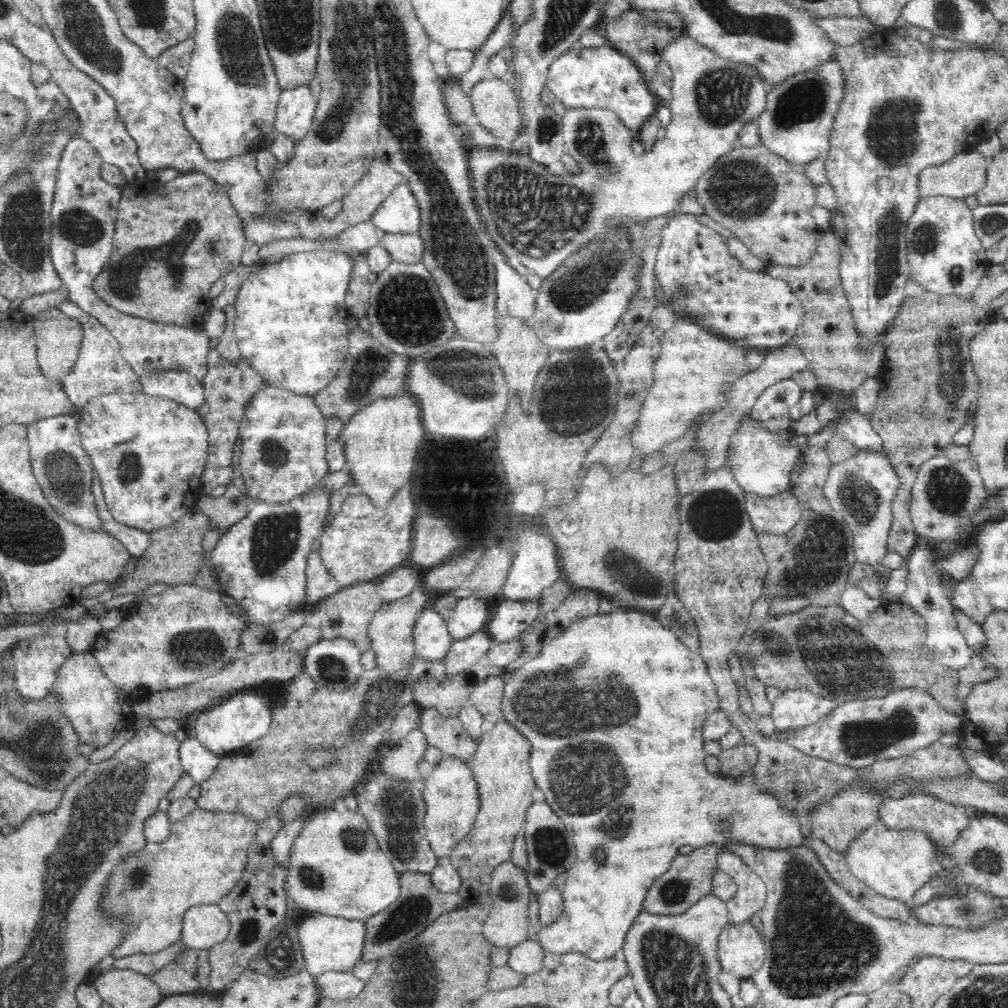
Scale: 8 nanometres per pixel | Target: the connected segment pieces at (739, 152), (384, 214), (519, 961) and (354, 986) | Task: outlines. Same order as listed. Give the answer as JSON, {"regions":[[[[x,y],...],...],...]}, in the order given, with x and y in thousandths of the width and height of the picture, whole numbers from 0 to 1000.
{"regions":[[[[756,142],[745,146],[732,143],[696,174],[690,183],[690,197],[698,205],[698,212],[724,228],[762,263],[798,264],[817,232],[806,213],[811,185],[798,171],[788,169],[786,162]]],[[[401,181],[377,201],[368,219],[380,232],[413,232],[418,223],[417,209],[413,195]]],[[[524,931],[507,940],[503,957],[514,966],[532,966],[539,960],[541,945],[536,936]]],[[[325,963],[313,969],[313,976],[320,990],[345,992],[361,982],[363,974],[355,971],[348,963]]]]}

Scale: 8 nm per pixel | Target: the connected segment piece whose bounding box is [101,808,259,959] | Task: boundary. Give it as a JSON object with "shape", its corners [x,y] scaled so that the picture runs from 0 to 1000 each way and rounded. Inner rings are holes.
{"shape":[[[194,802],[172,817],[166,835],[147,836],[141,844],[129,847],[127,851],[123,851],[123,855],[117,855],[103,885],[103,897],[100,897],[100,901],[104,907],[108,905],[106,909],[110,909],[112,913],[125,914],[125,921],[121,935],[109,946],[115,951],[137,945],[151,946],[177,935],[184,906],[190,899],[197,899],[199,896],[217,897],[240,871],[246,841],[253,833],[256,820],[254,813],[240,808],[212,807]]]}

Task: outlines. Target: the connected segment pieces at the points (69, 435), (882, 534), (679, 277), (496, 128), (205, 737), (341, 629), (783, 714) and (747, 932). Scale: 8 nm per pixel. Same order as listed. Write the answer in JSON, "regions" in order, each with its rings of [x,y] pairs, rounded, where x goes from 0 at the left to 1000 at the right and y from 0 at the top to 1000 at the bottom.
{"regions":[[[[61,411],[38,417],[27,423],[27,436],[33,469],[54,506],[83,525],[104,527],[91,492],[90,478],[94,464],[81,442],[75,416],[69,411]]],[[[851,446],[849,452],[823,462],[816,489],[846,528],[846,543],[851,557],[862,560],[869,566],[877,565],[875,554],[881,550],[881,530],[886,516],[886,496],[893,477],[889,465],[878,450]]],[[[675,210],[662,220],[661,224],[657,227],[657,238],[652,250],[649,270],[650,276],[652,276],[652,282],[654,282],[654,284],[657,285],[657,289],[659,289],[656,296],[657,301],[663,303],[665,293],[673,287],[673,284],[678,284],[681,292],[675,293],[675,296],[669,300],[671,305],[675,305],[681,313],[687,313],[694,324],[698,324],[698,326],[708,330],[708,332],[716,333],[717,335],[724,336],[724,338],[729,338],[734,343],[740,343],[743,347],[749,345],[750,348],[763,348],[787,342],[791,328],[797,319],[798,306],[795,304],[794,298],[786,291],[784,283],[782,283],[780,279],[768,276],[758,269],[744,269],[744,267],[736,265],[734,259],[722,251],[720,237],[713,231],[710,231],[707,227],[694,221],[694,219],[690,217],[690,213]]],[[[488,76],[473,81],[465,90],[470,117],[491,137],[508,141],[519,124],[515,98],[508,85],[496,77]]],[[[252,683],[234,686],[216,699],[200,704],[195,711],[192,726],[206,744],[212,748],[227,749],[246,740],[249,736],[266,728],[270,718],[270,704],[266,694]]],[[[357,576],[347,581],[338,583],[335,587],[320,593],[315,597],[315,607],[319,611],[319,633],[327,635],[330,633],[344,633],[351,638],[357,647],[368,644],[368,635],[365,631],[365,622],[375,604],[381,598],[373,587],[374,580],[369,577]]],[[[802,684],[779,685],[767,696],[764,709],[771,724],[794,724],[825,708],[831,698],[831,693],[817,692]]],[[[744,915],[723,917],[714,925],[712,951],[716,962],[744,971],[760,950],[757,929]]]]}

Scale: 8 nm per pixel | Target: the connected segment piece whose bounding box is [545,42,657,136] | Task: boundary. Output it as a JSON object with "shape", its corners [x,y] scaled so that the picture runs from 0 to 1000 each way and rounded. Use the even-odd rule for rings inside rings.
{"shape":[[[571,42],[545,65],[541,84],[563,109],[567,107],[606,109],[630,135],[642,117],[652,111],[649,93],[643,88],[642,81],[631,67],[628,59],[615,53],[605,44],[581,48]]]}

